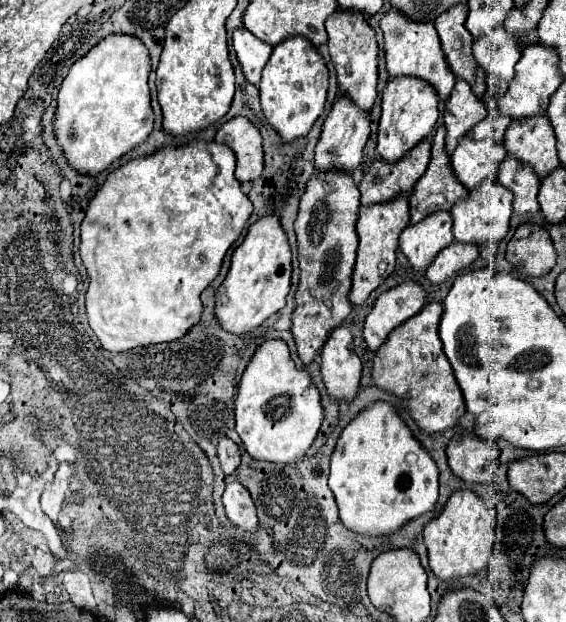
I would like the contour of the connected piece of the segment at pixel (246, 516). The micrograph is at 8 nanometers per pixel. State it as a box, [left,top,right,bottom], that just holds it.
[223,482,259,532]

